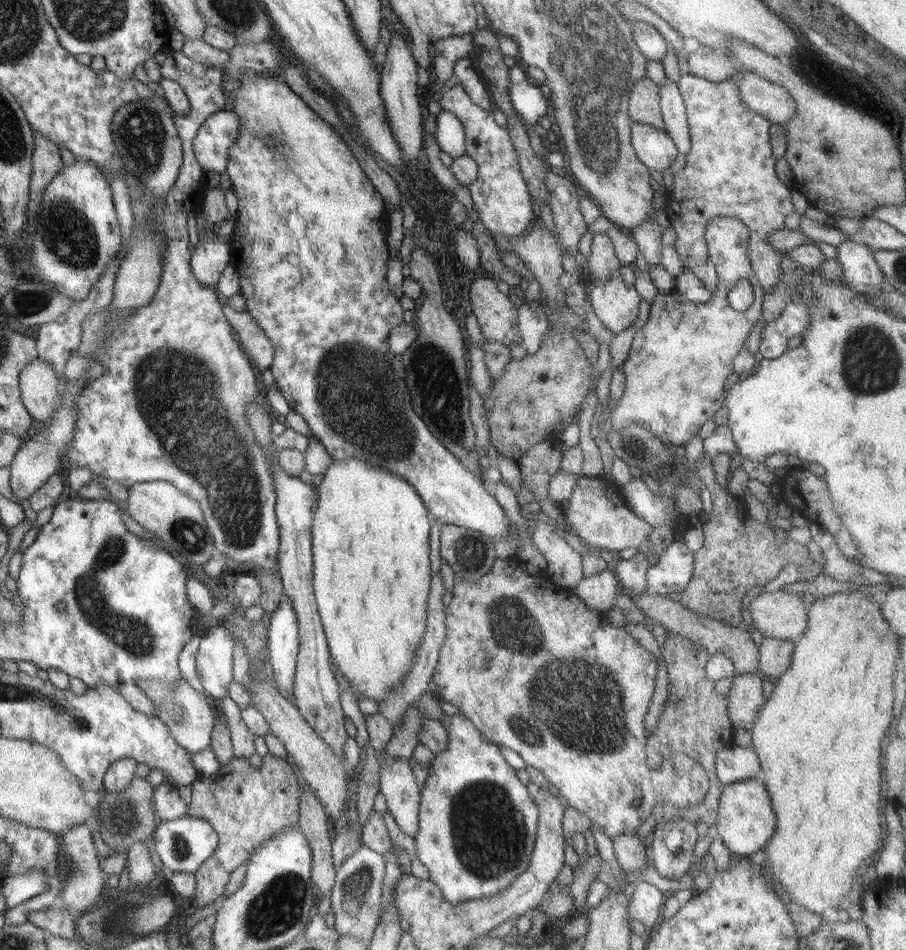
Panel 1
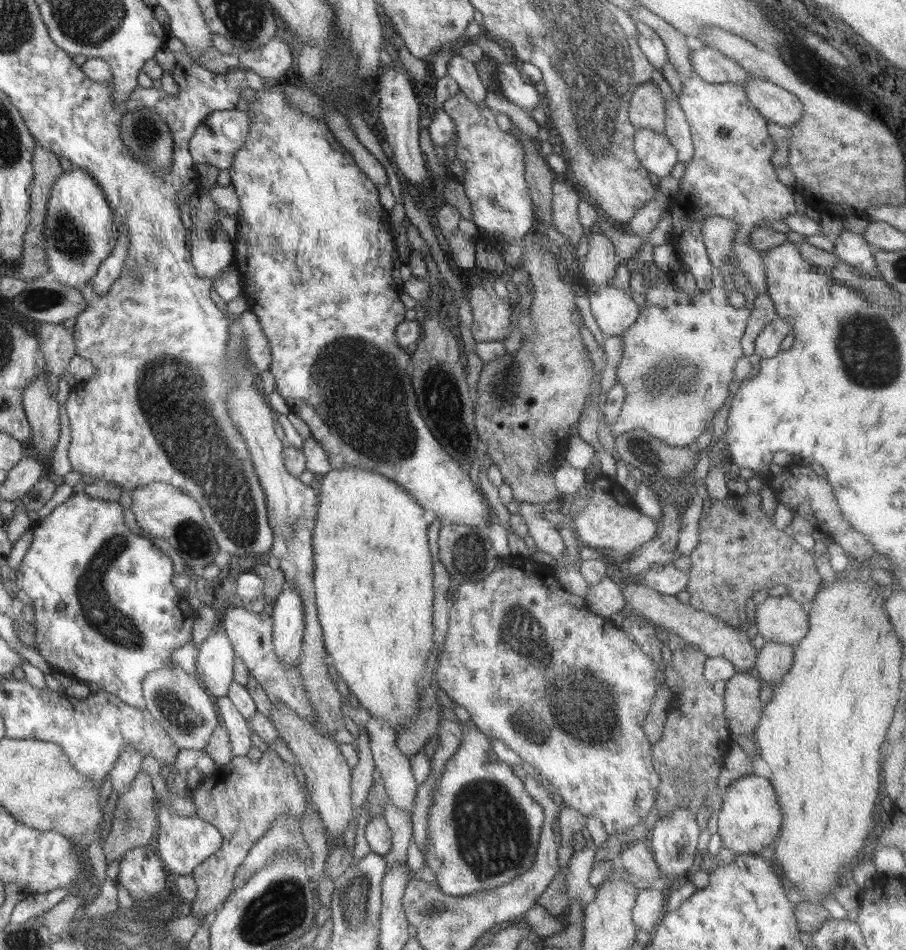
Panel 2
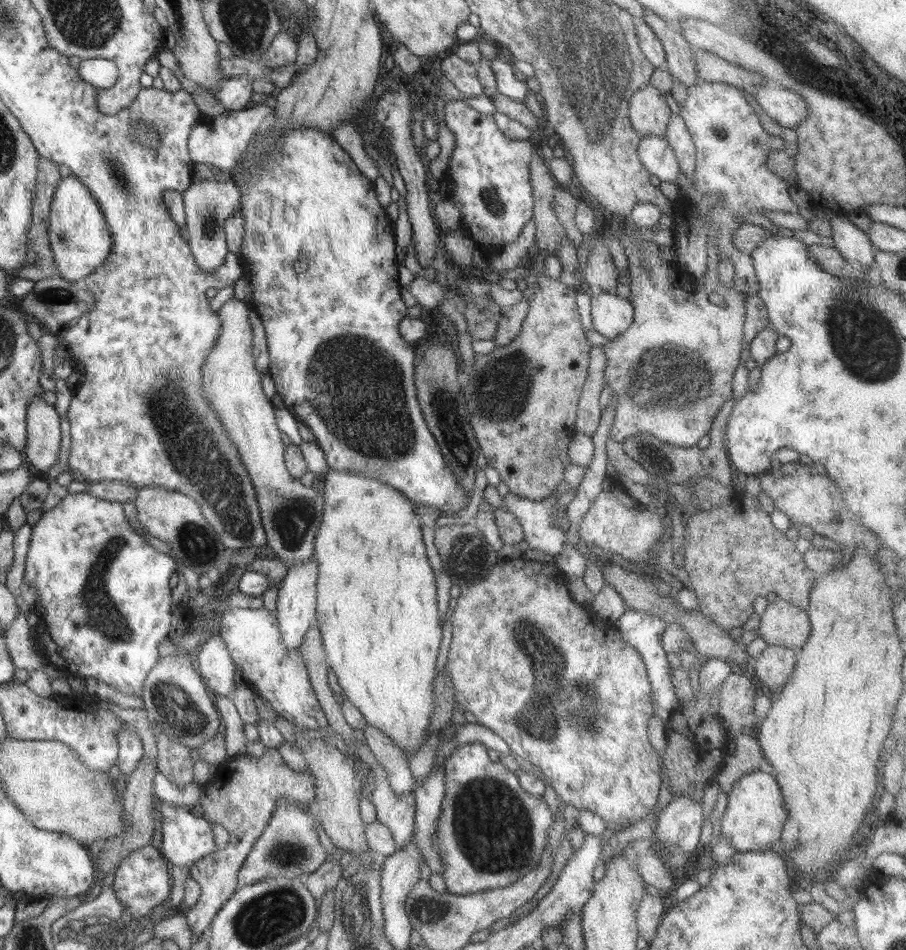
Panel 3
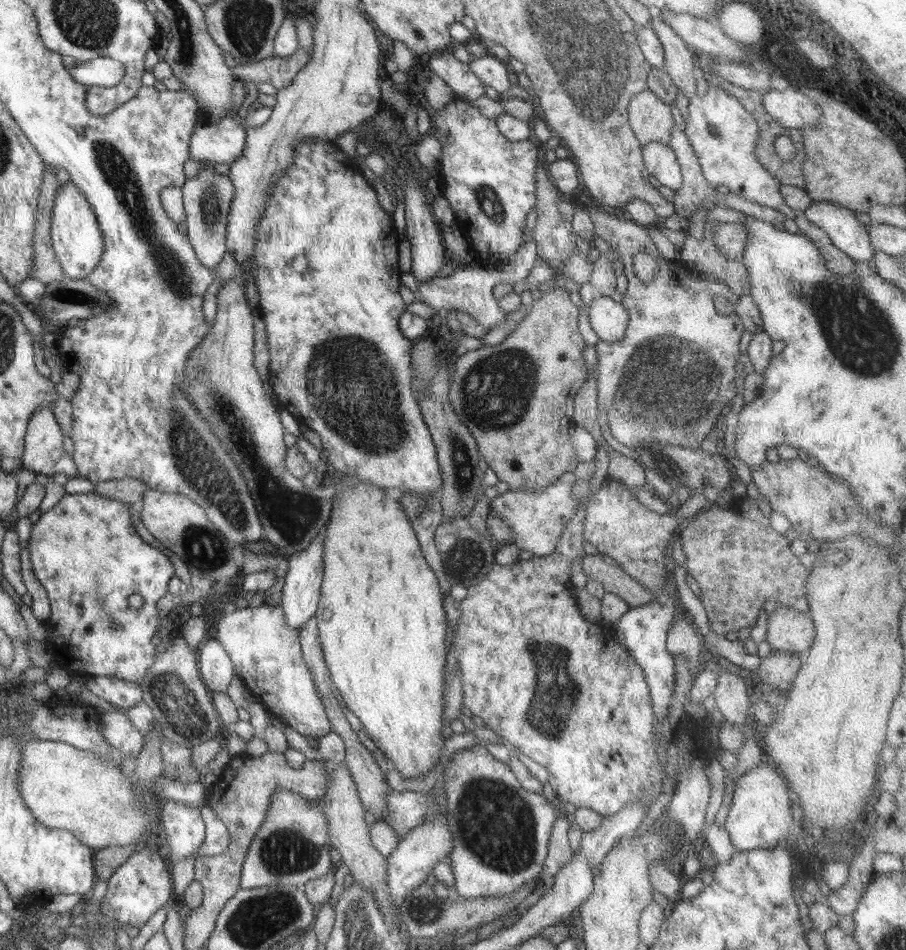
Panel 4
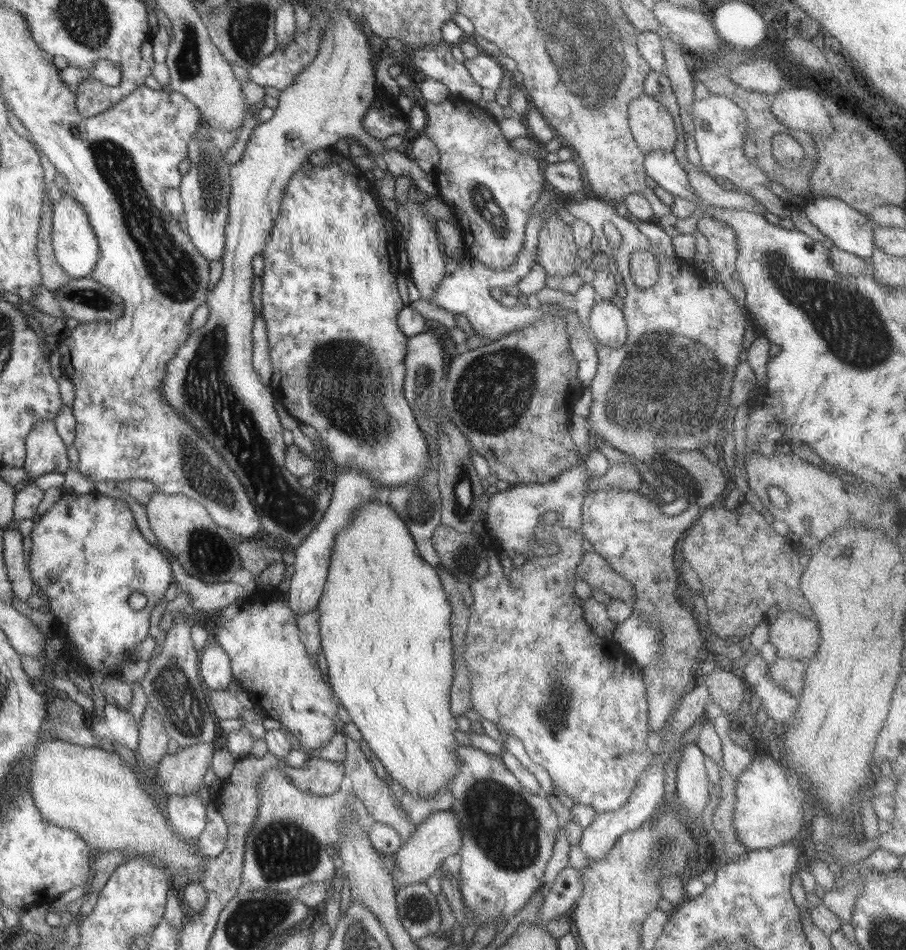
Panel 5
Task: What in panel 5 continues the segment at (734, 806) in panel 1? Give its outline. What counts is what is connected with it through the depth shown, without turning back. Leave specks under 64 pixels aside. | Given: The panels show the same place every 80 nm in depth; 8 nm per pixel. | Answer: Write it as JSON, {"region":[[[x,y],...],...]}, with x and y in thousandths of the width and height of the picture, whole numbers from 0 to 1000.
{"region":[[[836,794],[826,808],[813,817],[813,845],[809,868],[813,881],[827,895],[853,894],[874,885],[885,874],[885,844],[870,823],[868,808],[849,794]]]}

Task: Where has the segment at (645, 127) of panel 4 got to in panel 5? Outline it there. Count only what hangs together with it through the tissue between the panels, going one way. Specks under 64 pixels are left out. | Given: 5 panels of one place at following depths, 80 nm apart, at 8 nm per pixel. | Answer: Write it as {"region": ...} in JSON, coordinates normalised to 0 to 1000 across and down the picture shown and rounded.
{"region":[[[713,98],[694,109],[696,140],[712,163],[721,158],[744,157],[747,148],[746,123]]]}

